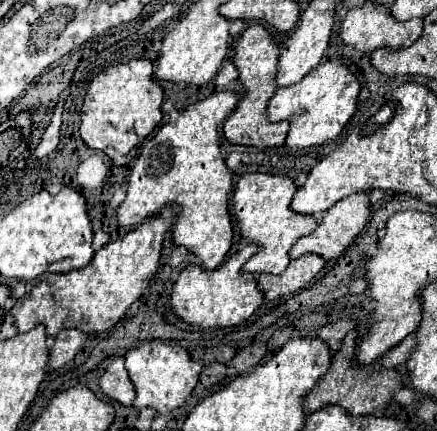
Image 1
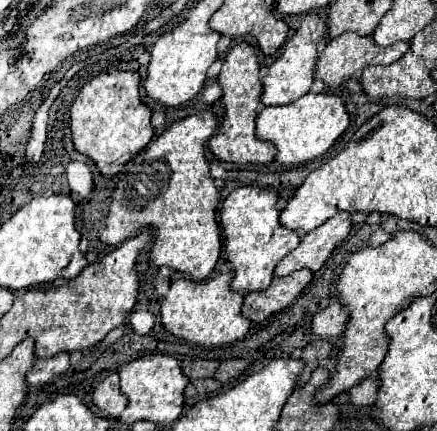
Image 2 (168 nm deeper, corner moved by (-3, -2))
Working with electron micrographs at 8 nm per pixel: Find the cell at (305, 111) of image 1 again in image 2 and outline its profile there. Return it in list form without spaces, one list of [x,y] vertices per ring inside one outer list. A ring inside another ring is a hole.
[[[306,93],[300,99],[288,105],[270,105],[264,107],[256,117],[256,135],[260,139],[268,139],[278,147],[276,161],[290,165],[290,163],[304,163],[314,157],[326,153],[334,141],[346,131],[350,125],[350,115],[346,109],[344,99],[338,93]]]

